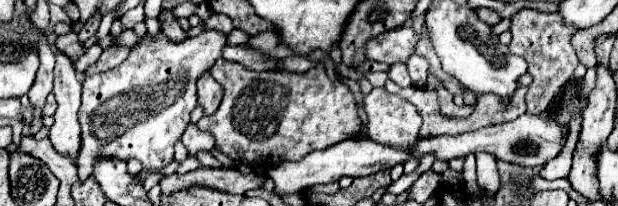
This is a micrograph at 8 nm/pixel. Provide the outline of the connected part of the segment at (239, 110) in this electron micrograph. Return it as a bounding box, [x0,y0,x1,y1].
[197,58,361,164]

